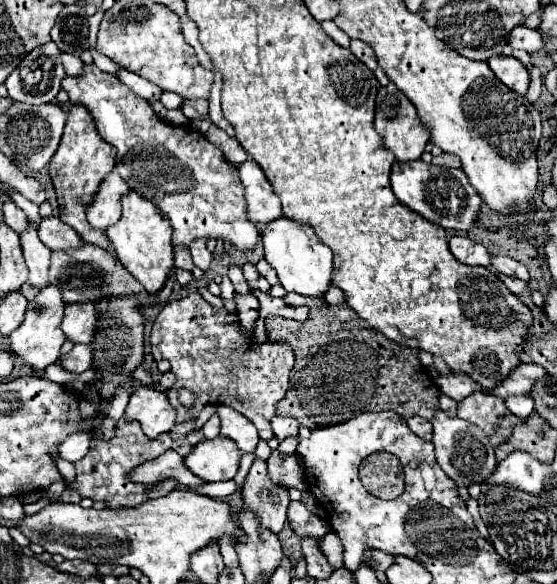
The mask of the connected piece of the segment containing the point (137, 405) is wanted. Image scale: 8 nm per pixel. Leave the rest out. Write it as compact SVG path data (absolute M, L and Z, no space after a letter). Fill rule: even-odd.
M143 386L131 394L129 406L125 410L125 420L137 420L145 436L157 438L175 426L177 412L169 404L165 392Z

